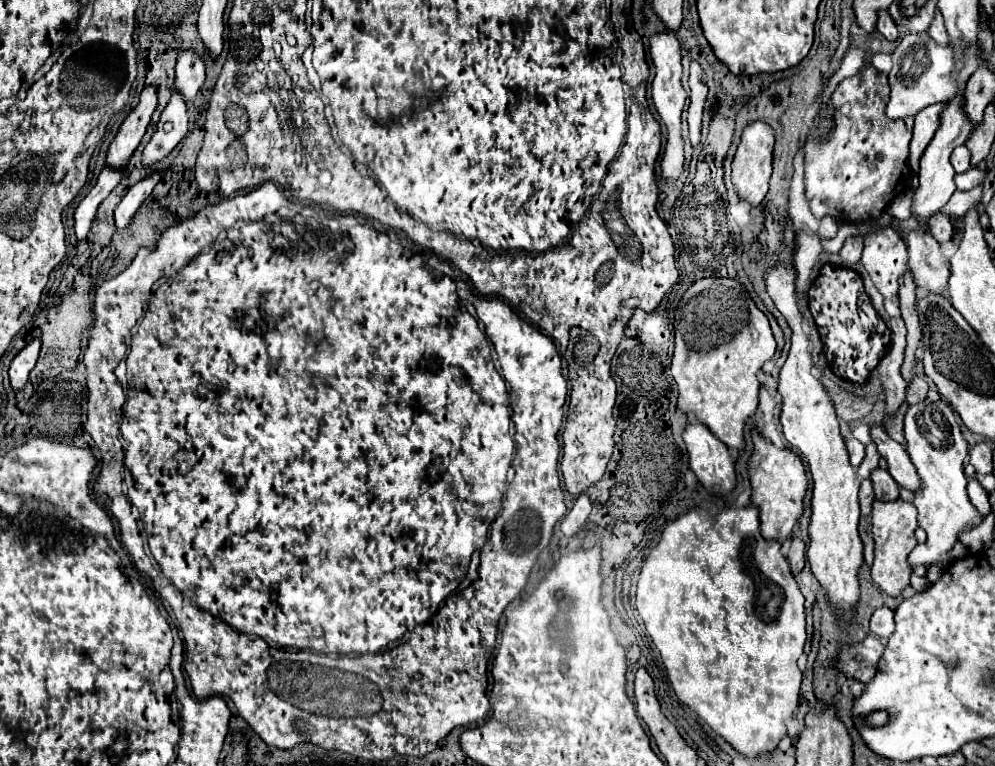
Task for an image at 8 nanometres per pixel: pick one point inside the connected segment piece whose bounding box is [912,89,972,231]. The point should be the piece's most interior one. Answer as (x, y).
(936, 174)

